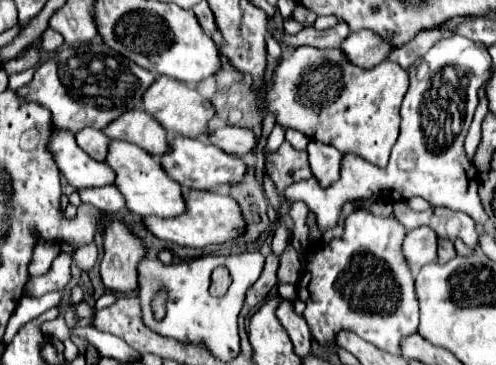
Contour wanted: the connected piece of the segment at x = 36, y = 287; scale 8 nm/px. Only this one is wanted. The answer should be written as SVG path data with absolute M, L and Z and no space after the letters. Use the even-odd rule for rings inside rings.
M59 252L59 256L53 260L49 272L39 278L29 278L29 284L25 284L25 296L43 296L47 292L63 290L71 280L71 256L67 252Z

